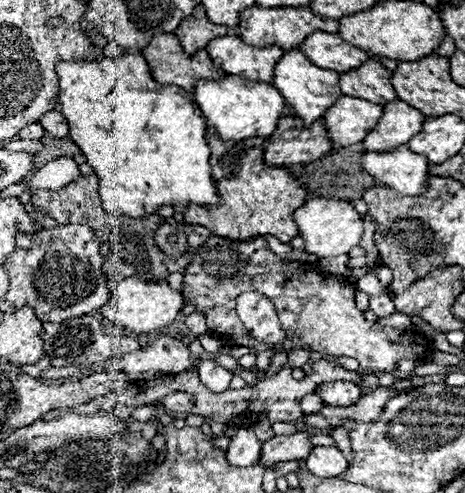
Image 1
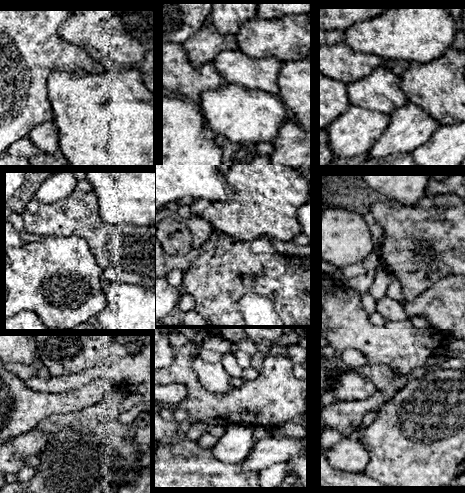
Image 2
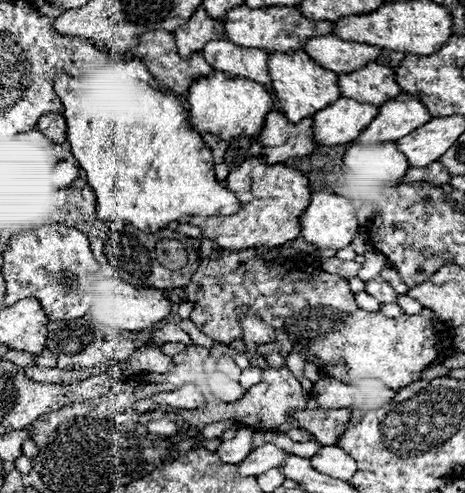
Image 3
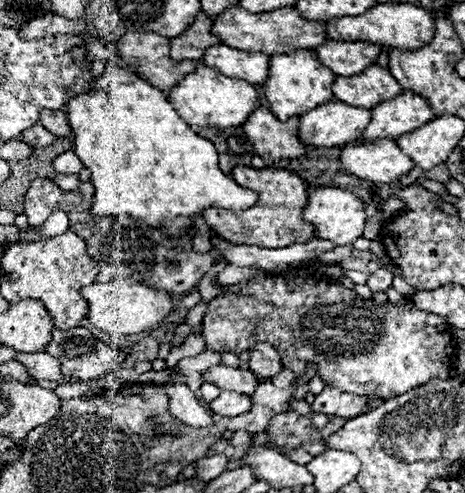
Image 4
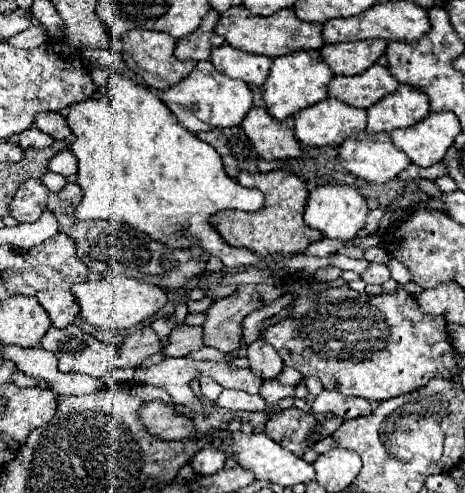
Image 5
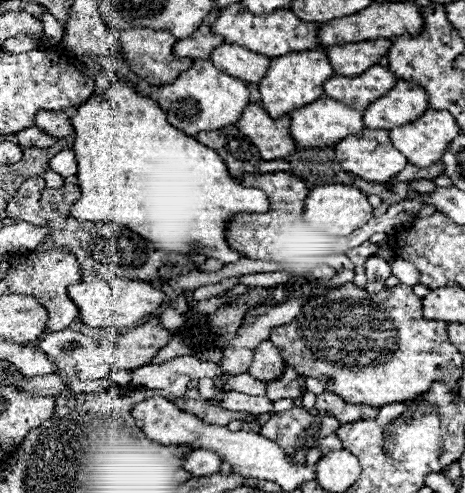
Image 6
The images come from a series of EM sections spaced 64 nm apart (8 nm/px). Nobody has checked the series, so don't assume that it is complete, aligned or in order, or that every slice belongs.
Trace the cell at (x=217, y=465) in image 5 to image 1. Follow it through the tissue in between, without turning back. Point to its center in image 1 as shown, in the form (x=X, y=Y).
(x=243, y=449)

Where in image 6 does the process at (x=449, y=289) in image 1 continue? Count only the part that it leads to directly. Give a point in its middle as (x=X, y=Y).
(x=452, y=304)

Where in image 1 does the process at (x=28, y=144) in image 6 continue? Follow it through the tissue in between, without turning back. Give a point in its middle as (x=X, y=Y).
(x=35, y=132)

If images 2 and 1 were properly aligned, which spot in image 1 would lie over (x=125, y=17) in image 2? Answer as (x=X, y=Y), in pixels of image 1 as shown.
(x=129, y=4)

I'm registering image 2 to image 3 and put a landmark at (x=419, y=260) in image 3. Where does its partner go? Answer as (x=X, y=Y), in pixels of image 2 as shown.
(x=427, y=274)

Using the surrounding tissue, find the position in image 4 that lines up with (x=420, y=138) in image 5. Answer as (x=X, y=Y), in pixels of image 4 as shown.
(x=421, y=140)

